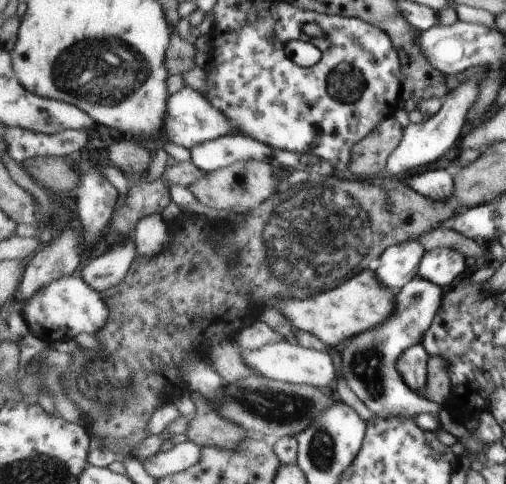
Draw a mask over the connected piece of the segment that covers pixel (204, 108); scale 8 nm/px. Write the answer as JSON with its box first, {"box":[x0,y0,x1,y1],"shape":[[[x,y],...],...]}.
{"box":[161,85,240,149],"shape":[[[184,85],[180,91],[172,94],[168,100],[167,118],[161,136],[164,141],[172,141],[174,144],[192,149],[199,143],[237,134],[238,132],[240,131],[227,118],[227,115],[216,109],[204,94]]]}

